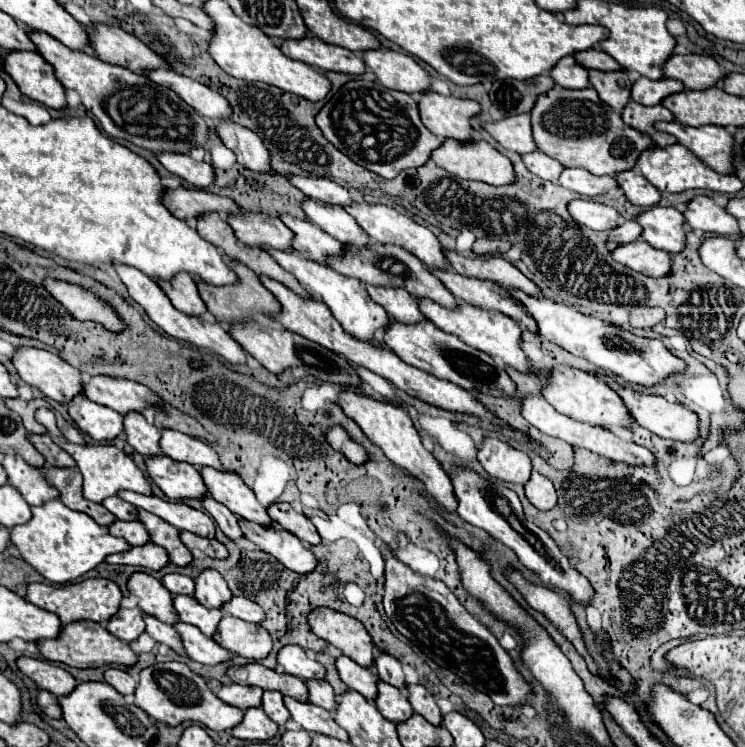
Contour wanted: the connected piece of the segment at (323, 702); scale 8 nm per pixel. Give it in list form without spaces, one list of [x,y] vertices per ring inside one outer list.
[[[309,679],[305,681],[309,687],[309,699],[313,705],[319,705],[323,709],[327,709],[329,713],[333,713],[337,709],[337,701],[335,701],[335,693],[333,687],[329,687],[327,681],[317,681],[317,679]]]

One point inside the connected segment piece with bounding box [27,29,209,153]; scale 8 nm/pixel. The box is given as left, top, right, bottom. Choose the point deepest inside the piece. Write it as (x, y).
(129, 106)

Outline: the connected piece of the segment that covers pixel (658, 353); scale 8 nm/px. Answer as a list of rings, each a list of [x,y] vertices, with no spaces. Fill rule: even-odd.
[[[507,287],[507,291],[511,293],[511,297],[515,297],[517,301],[521,301],[527,307],[529,315],[537,321],[539,335],[543,339],[567,349],[569,353],[573,353],[577,357],[587,359],[589,363],[603,369],[605,373],[615,373],[617,377],[621,377],[627,383],[653,387],[661,379],[671,377],[671,375],[675,375],[675,371],[681,371],[685,367],[685,363],[681,359],[677,359],[675,355],[671,355],[657,339],[637,337],[625,329],[619,329],[597,317],[585,315],[563,303],[555,303],[553,299],[547,299],[547,297],[533,297],[519,289],[509,289],[509,287]]]

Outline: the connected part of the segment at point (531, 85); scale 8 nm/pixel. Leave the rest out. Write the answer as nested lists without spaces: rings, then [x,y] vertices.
[[[543,73],[529,81],[517,81],[517,79],[505,79],[495,81],[491,87],[491,101],[493,105],[507,117],[529,113],[533,109],[533,103],[537,101],[537,95],[549,91],[555,85],[555,81]]]

